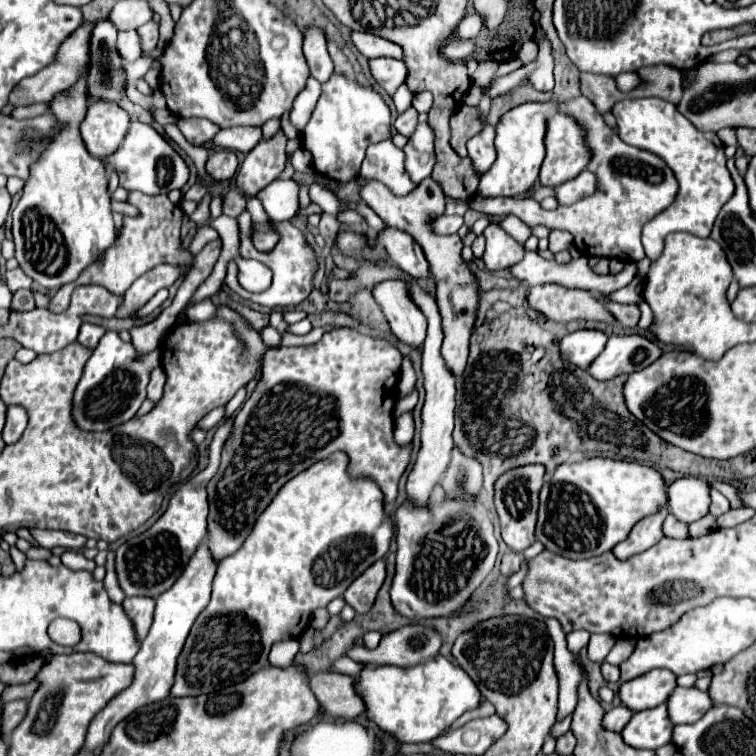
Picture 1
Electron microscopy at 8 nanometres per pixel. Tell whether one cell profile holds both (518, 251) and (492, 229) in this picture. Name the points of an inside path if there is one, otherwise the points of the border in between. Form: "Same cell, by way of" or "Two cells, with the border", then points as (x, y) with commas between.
Same cell, by way of (502, 243)

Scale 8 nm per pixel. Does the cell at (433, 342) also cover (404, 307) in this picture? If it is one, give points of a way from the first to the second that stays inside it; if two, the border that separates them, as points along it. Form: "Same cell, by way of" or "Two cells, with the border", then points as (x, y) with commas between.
Two cells, with the border (405, 282), (410, 298), (413, 299), (414, 304), (417, 304), (419, 311), (422, 311), (427, 320), (427, 334), (425, 341), (423, 341), (423, 351)

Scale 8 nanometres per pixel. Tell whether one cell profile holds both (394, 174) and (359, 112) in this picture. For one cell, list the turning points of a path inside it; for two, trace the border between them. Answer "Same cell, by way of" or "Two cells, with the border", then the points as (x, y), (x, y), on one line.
Two cells, with the border (359, 176), (359, 171), (362, 162), (365, 158), (366, 150), (372, 144), (383, 142), (387, 139), (391, 139)

